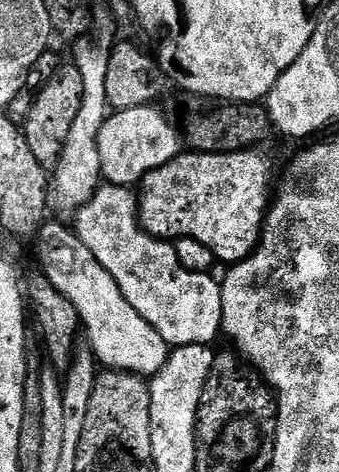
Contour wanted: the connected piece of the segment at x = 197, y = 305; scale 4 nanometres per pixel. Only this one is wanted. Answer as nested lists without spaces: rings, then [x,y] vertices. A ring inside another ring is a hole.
[[[102,185],[96,193],[77,210],[75,216],[77,235],[95,253],[95,257],[111,277],[115,277],[115,285],[123,289],[123,297],[131,301],[137,312],[152,325],[163,337],[163,341],[173,347],[186,347],[203,343],[212,344],[216,335],[222,334],[221,318],[223,317],[223,301],[221,300],[220,282],[212,274],[204,271],[188,271],[177,256],[176,246],[164,239],[156,239],[145,232],[139,218],[139,199],[128,187]]]

